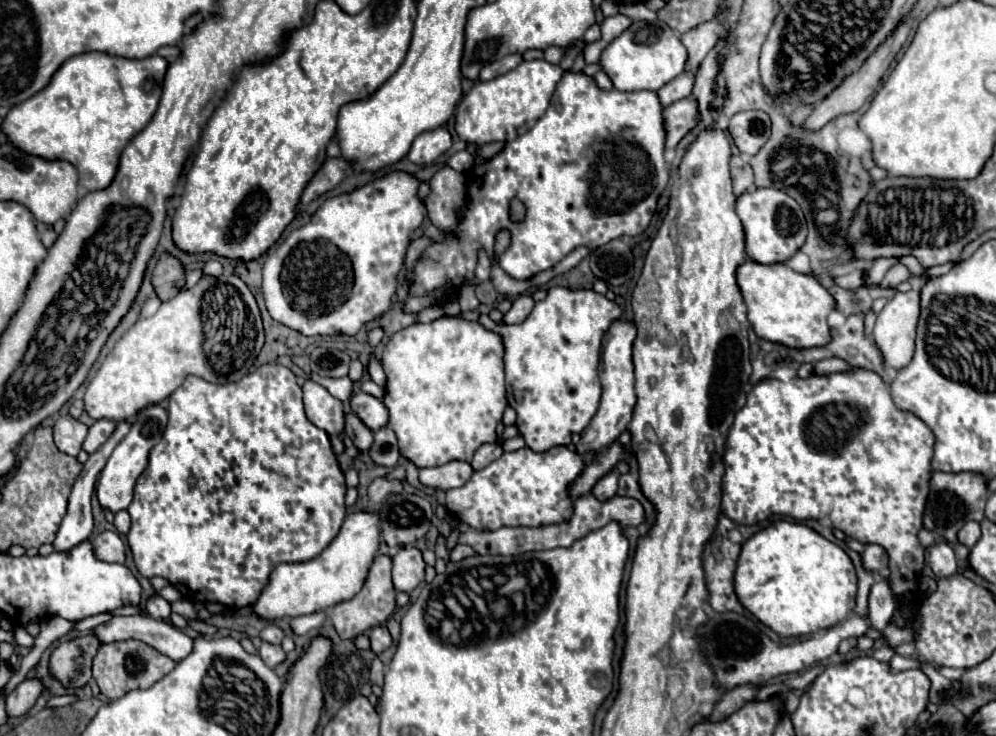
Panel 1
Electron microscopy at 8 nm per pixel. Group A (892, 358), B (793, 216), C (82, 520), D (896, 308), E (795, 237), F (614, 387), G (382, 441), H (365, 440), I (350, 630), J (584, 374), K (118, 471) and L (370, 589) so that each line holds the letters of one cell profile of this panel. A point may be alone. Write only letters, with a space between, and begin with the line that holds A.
A D
B E
C
F
G
H
I L
J
K

